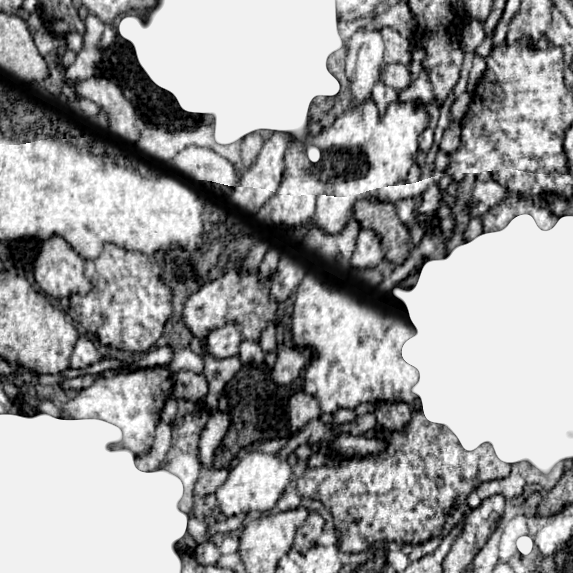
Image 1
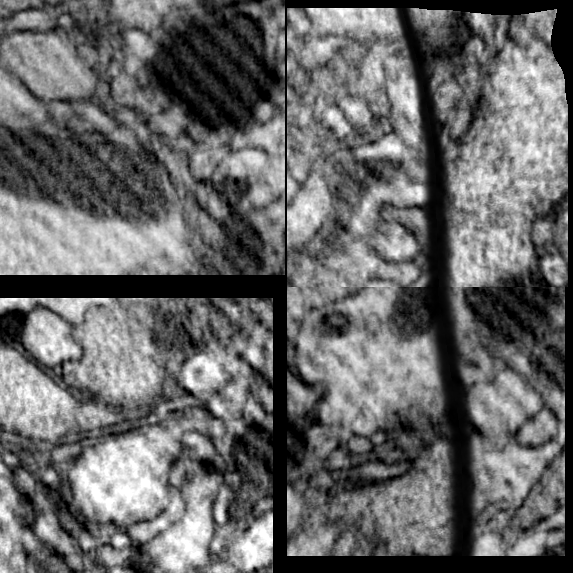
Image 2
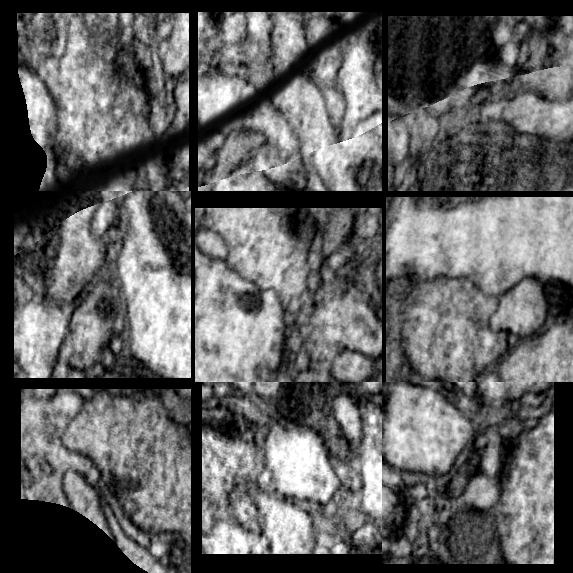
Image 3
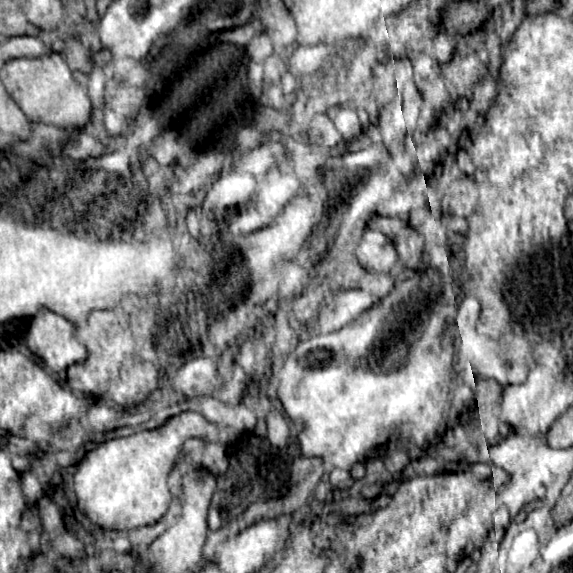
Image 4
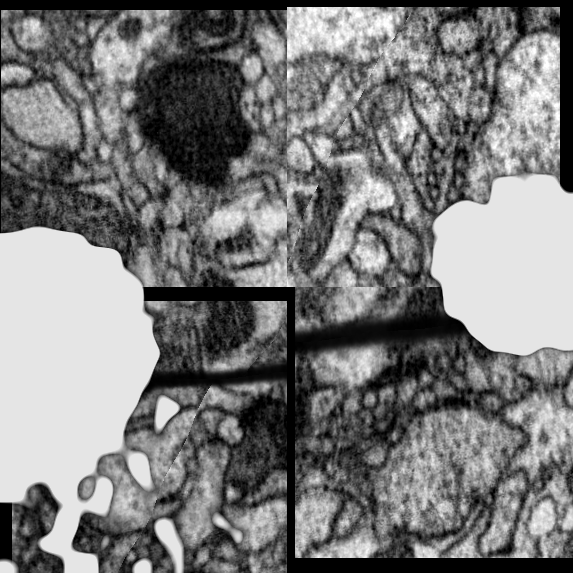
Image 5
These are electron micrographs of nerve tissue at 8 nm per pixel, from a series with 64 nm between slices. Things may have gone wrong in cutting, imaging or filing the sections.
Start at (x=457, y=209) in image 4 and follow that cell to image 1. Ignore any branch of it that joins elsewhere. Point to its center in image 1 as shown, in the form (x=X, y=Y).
(x=486, y=195)

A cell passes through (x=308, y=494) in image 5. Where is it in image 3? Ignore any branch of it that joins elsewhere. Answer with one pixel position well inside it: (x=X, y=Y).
(x=291, y=535)

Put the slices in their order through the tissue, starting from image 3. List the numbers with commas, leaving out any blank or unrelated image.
3, 1, 2, 4, 5

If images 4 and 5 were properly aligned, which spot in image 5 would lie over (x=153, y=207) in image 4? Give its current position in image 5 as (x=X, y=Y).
(x=145, y=239)

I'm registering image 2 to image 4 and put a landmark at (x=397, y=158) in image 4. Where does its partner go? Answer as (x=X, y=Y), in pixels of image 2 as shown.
(x=413, y=149)

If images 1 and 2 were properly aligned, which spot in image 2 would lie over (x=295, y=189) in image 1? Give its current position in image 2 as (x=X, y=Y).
(x=354, y=197)

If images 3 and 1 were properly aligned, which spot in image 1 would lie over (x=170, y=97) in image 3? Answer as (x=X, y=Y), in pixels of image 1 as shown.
(x=442, y=121)

